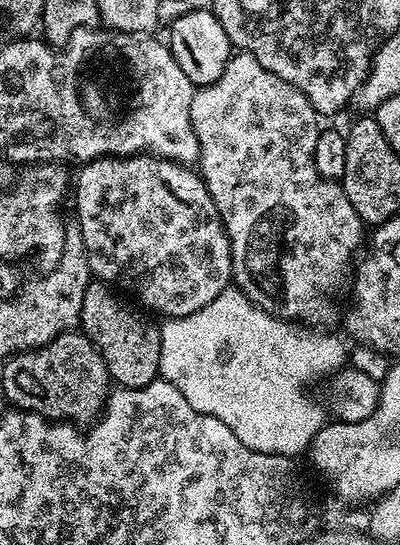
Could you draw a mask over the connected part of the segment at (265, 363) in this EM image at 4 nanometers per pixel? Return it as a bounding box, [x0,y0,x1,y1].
[160,286,334,456]

